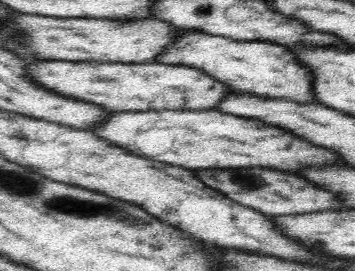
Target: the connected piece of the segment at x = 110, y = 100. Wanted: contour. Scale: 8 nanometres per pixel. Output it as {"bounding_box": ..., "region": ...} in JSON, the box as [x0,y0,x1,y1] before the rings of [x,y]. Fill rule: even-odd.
{"bounding_box":[29,63,233,113],"region":[[[35,63],[29,65],[31,75],[45,87],[83,99],[89,103],[103,105],[113,113],[123,111],[217,111],[219,103],[233,91],[213,79],[211,75],[185,65],[115,65],[115,63]]]}

